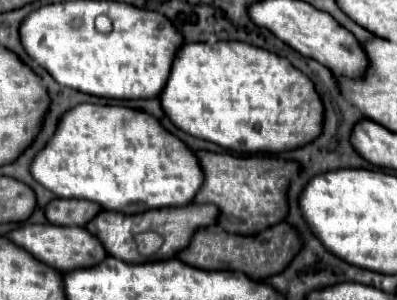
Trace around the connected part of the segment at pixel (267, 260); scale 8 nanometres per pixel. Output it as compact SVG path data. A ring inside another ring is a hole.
M278 223L258 235L234 235L216 227L204 227L194 233L190 245L176 257L198 269L242 271L244 275L250 275L250 279L260 281L280 273L292 261L292 255L300 251L300 247L302 247L302 241L288 223Z

